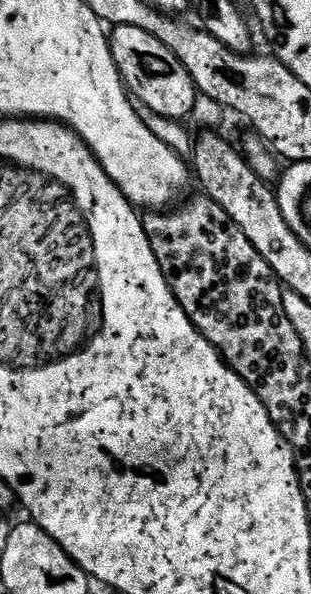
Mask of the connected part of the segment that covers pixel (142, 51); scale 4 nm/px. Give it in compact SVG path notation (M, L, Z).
M118 25L111 33L111 48L126 90L138 102L141 100L150 114L180 123L192 114L199 96L197 84L191 79L187 67L183 67L173 52L155 39L155 35L147 35L147 31L139 27Z

